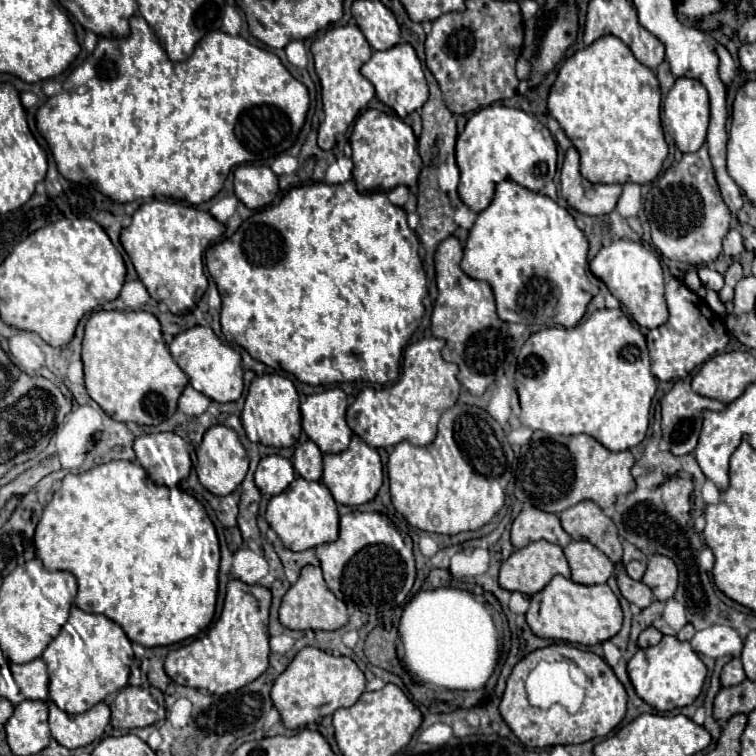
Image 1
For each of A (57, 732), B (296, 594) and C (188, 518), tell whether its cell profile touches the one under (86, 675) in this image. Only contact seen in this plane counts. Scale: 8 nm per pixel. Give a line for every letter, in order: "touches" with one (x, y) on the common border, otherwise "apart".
A: touches (69, 712)
B: apart
C: touches (107, 617)

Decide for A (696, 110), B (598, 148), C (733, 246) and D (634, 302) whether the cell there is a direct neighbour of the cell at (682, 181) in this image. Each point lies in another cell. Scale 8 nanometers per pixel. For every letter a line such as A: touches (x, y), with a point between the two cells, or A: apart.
A: touches (694, 151)
B: touches (656, 179)
C: touches (723, 238)
D: touches (656, 252)

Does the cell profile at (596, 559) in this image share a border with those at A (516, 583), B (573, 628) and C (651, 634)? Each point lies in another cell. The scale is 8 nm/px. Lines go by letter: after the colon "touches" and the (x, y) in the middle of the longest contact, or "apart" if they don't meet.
A: touches (567, 562)
B: touches (586, 584)
C: apart

